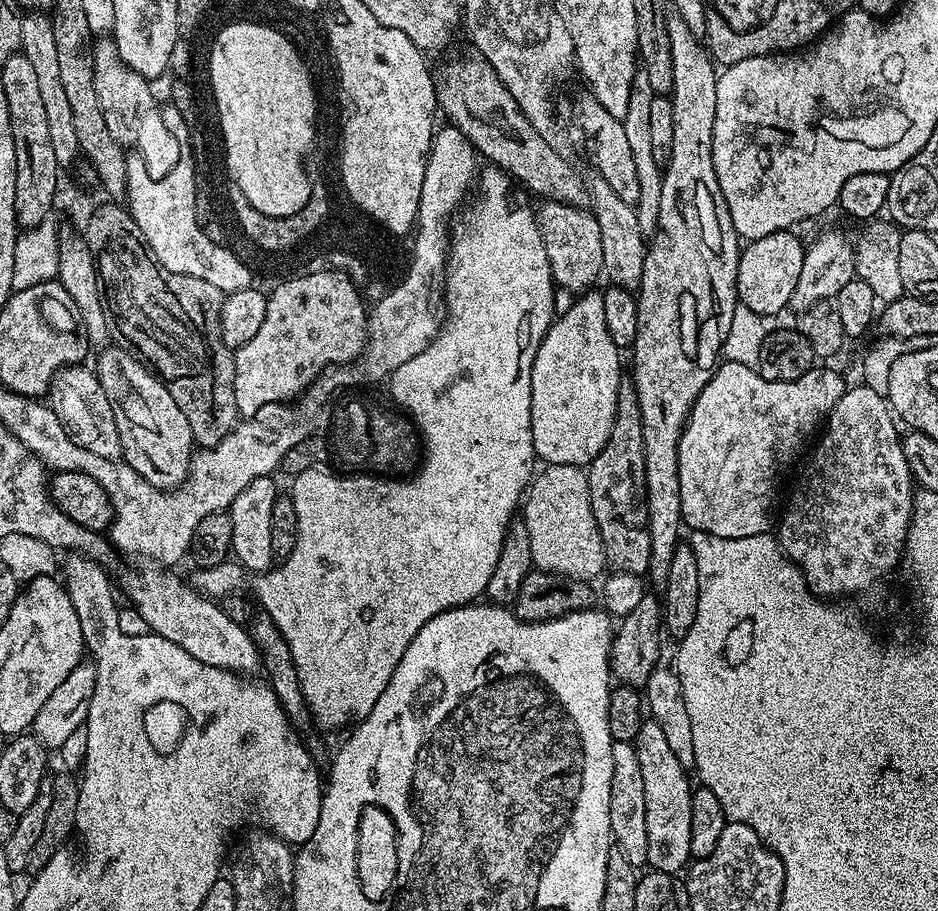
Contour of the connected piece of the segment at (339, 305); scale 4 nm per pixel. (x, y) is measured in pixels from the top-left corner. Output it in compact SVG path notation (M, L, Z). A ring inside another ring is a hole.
M325 271L306 274L299 281L290 284L281 279L273 292L267 293L266 322L258 334L246 342L246 346L235 349L236 369L234 370L234 402L241 417L253 416L267 404L283 404L297 399L312 385L321 372L333 366L347 366L364 350L368 340L369 309L364 308L360 297L361 289L344 273Z

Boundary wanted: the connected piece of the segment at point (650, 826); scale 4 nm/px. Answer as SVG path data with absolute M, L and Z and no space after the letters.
M645 719L634 741L638 766L642 769L642 786L646 789L646 846L649 869L680 874L693 859L690 850L690 816L693 782L688 781L689 769L678 762L678 754L670 750L662 726L654 719Z

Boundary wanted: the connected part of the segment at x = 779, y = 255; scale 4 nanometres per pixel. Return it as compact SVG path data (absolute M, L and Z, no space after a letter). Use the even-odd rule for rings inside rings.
M792 230L775 232L743 245L738 262L736 298L739 303L754 310L754 314L771 318L791 305L794 286L798 286L798 277L802 275L806 247L805 241L800 241L796 234Z

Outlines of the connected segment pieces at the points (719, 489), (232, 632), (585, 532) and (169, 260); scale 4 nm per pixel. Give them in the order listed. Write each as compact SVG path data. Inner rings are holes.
M724 360L716 373L706 382L706 386L698 394L694 406L688 415L688 421L684 424L682 438L678 442L678 480L680 486L680 497L682 498L682 510L680 511L683 523L689 524L692 532L705 532L714 534L718 538L750 538L754 534L763 532L771 533L774 528L774 516L772 520L772 511L776 508L776 487L780 484L780 471L791 462L796 456L796 451L804 444L804 439L812 431L819 429L827 421L828 414L834 410L838 398L846 390L846 383L832 368L820 368L821 366L812 367L802 378L791 380L790 382L774 382L762 378L755 367L750 364L739 364Z
M156 570L160 572L148 572L144 580L140 576L128 576L124 584L128 587L128 596L131 603L136 607L138 613L146 620L150 632L174 642L174 646L182 646L186 654L198 658L203 664L209 664L215 668L227 668L229 672L237 674L256 674L261 671L261 655L252 634L245 625L234 622L226 618L223 607L215 599L211 599L201 594L192 586L191 583L179 580L172 573L172 570Z
M550 464L541 469L533 475L522 501L522 519L530 534L533 565L555 576L595 581L595 576L605 571L606 561L602 534L598 534L598 522L594 522L594 510L590 506L587 471L569 464Z
M169 110L164 115L164 125L170 134L174 134L174 142L178 142L180 147L180 157L172 170L161 180L156 180L147 169L146 162L139 154L128 156L128 191L126 193L126 207L132 213L136 228L144 238L144 243L148 245L149 252L155 256L157 262L163 266L165 272L174 274L190 274L192 278L202 278L204 282L211 282L213 286L218 286L218 290L230 293L234 290L246 290L253 287L254 282L248 279L248 272L228 256L230 250L216 248L210 239L200 228L195 217L195 166L193 164L193 152L190 144L190 133L185 121L176 117L176 112Z

